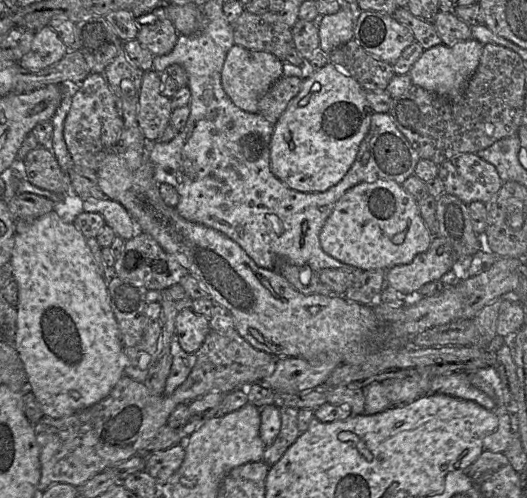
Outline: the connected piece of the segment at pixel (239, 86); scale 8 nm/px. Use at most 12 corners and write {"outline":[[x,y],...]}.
{"outline":[[235,44],[222,87],[235,106],[256,114],[283,76],[268,52]]}

